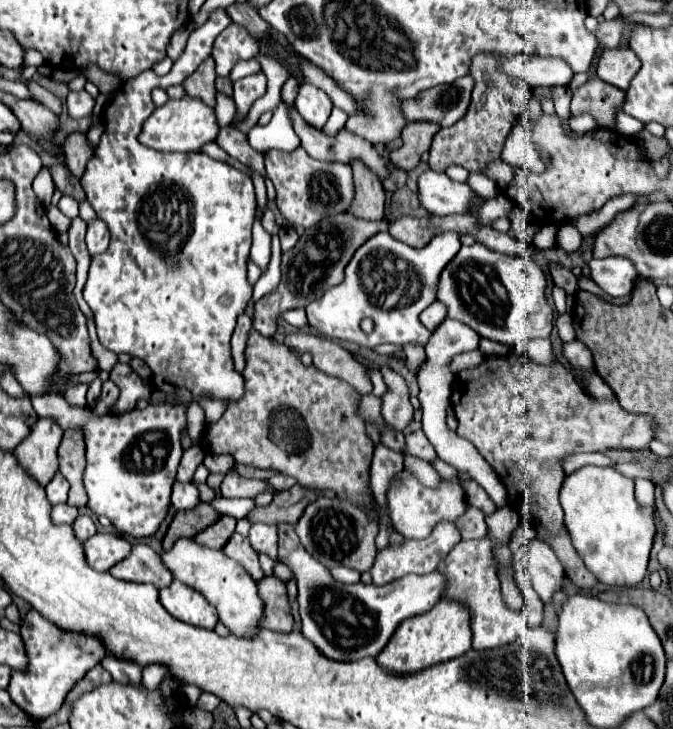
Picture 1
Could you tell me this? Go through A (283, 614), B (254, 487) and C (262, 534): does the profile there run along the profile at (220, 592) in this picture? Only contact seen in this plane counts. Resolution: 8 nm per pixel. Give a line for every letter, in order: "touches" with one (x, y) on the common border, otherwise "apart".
A: touches (263, 604)
B: apart
C: apart

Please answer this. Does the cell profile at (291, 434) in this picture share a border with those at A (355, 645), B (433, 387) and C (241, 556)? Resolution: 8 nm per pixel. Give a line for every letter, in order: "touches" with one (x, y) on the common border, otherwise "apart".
A: touches (307, 550)
B: apart
C: apart

